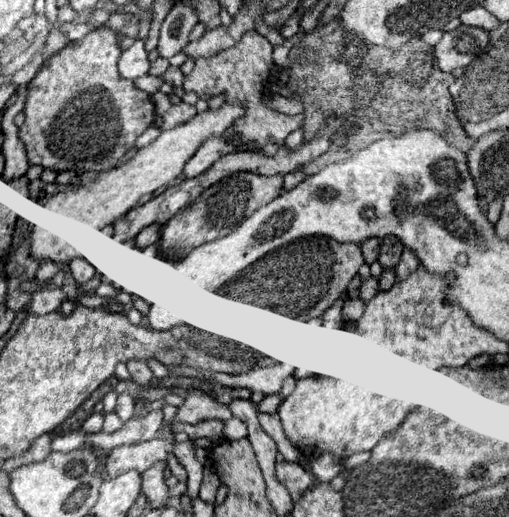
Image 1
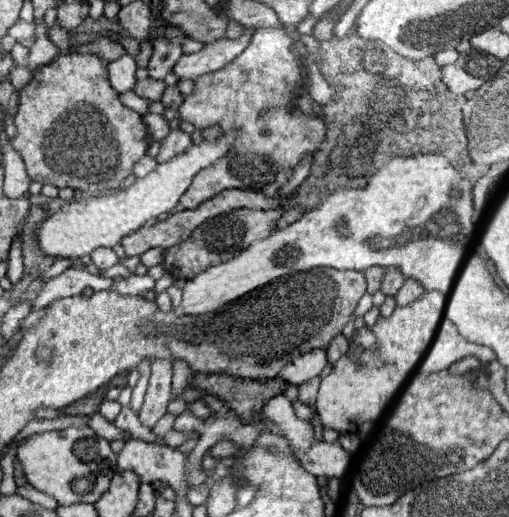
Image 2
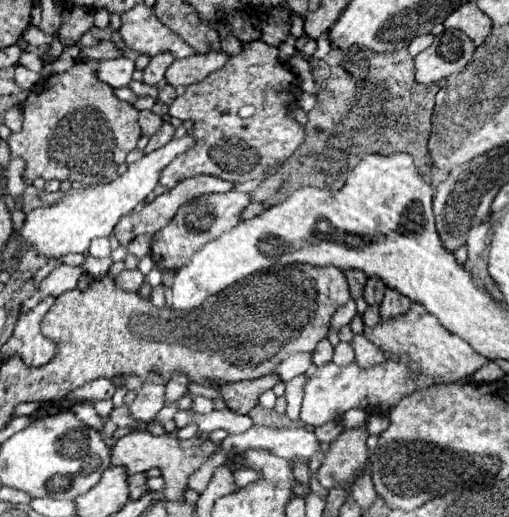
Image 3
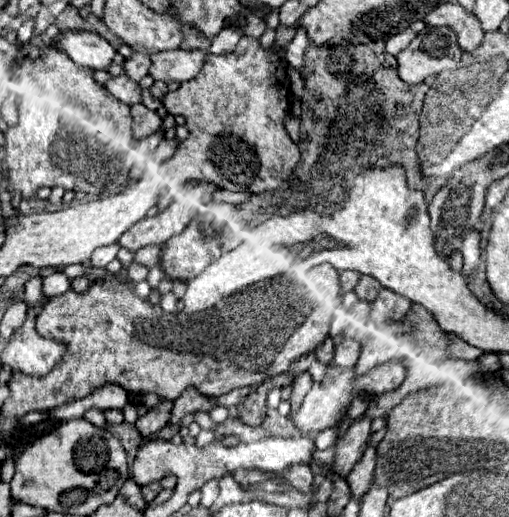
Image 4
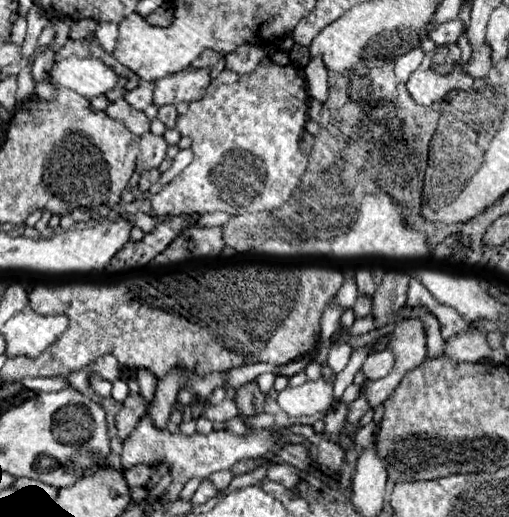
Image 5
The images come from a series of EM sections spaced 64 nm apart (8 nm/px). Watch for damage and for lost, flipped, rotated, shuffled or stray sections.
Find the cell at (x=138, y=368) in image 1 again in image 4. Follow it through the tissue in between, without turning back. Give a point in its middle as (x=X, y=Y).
(x=154, y=420)

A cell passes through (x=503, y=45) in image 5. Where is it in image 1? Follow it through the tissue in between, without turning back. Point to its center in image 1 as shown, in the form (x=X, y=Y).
(x=504, y=2)

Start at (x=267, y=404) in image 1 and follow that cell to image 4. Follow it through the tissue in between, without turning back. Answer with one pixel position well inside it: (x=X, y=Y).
(x=301, y=388)

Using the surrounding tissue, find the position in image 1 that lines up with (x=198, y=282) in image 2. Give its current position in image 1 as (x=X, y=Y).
(x=190, y=261)

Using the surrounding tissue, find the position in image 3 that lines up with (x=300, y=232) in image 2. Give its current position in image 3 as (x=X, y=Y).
(x=276, y=219)

